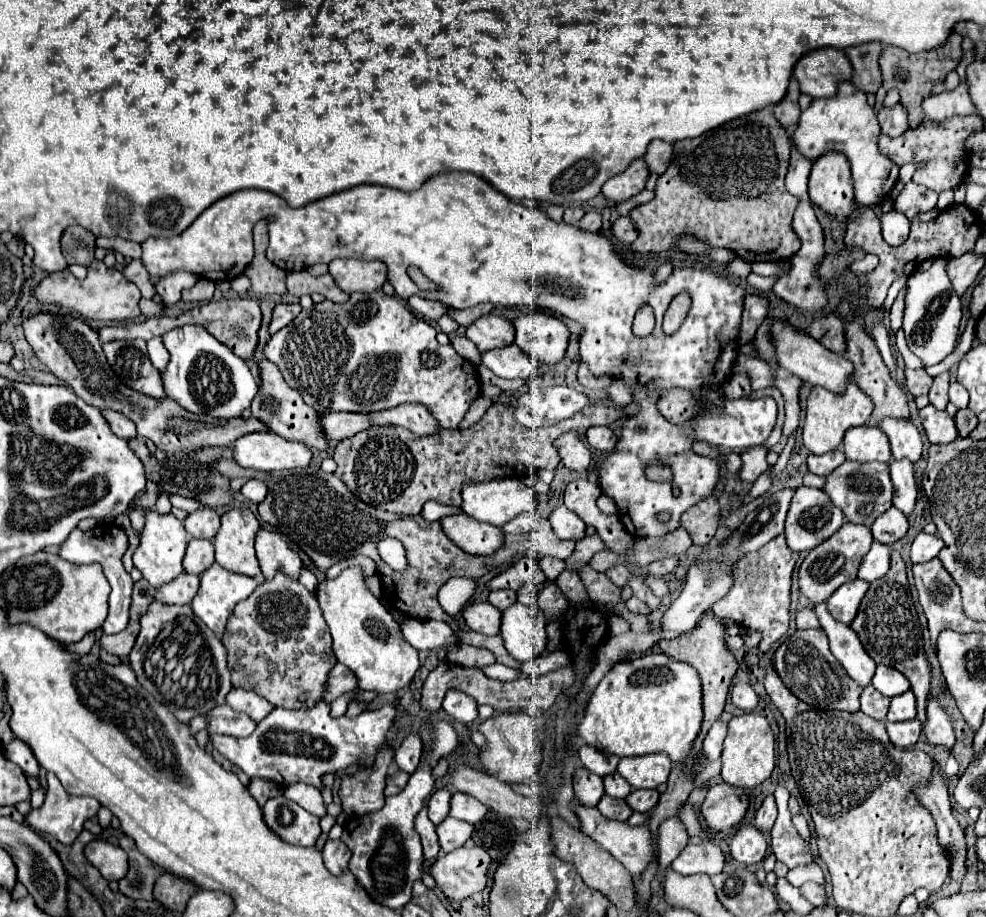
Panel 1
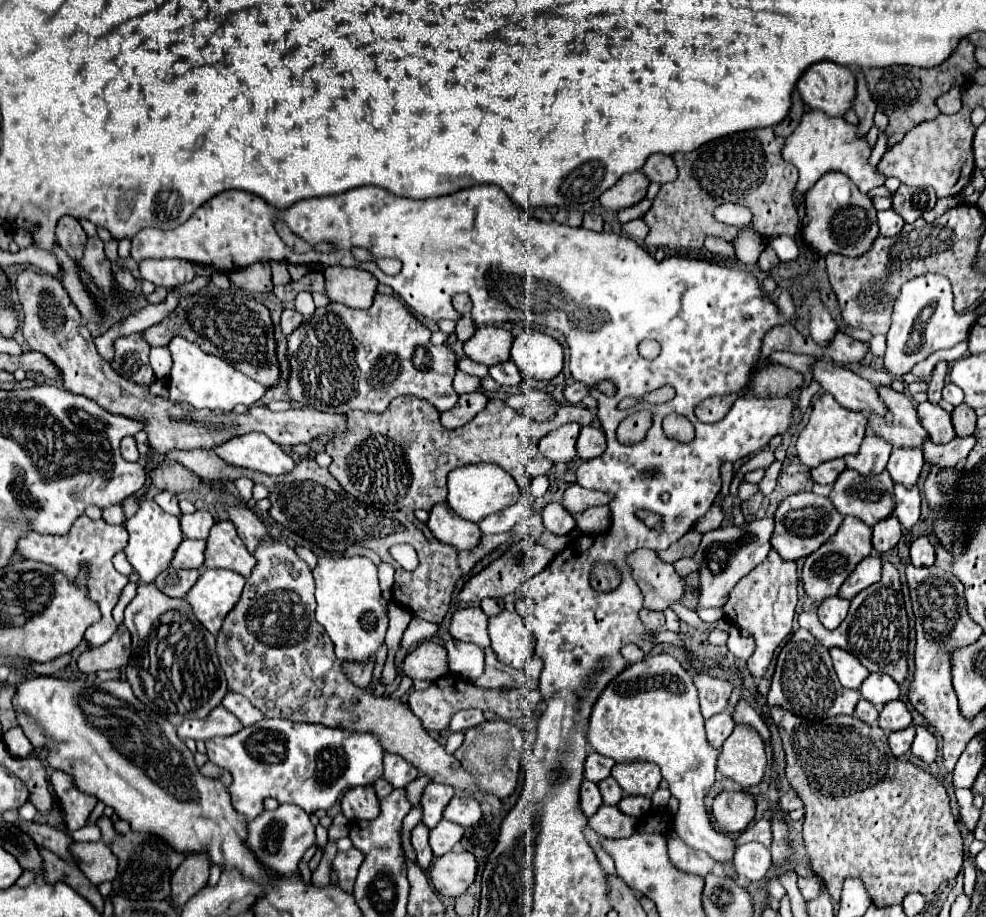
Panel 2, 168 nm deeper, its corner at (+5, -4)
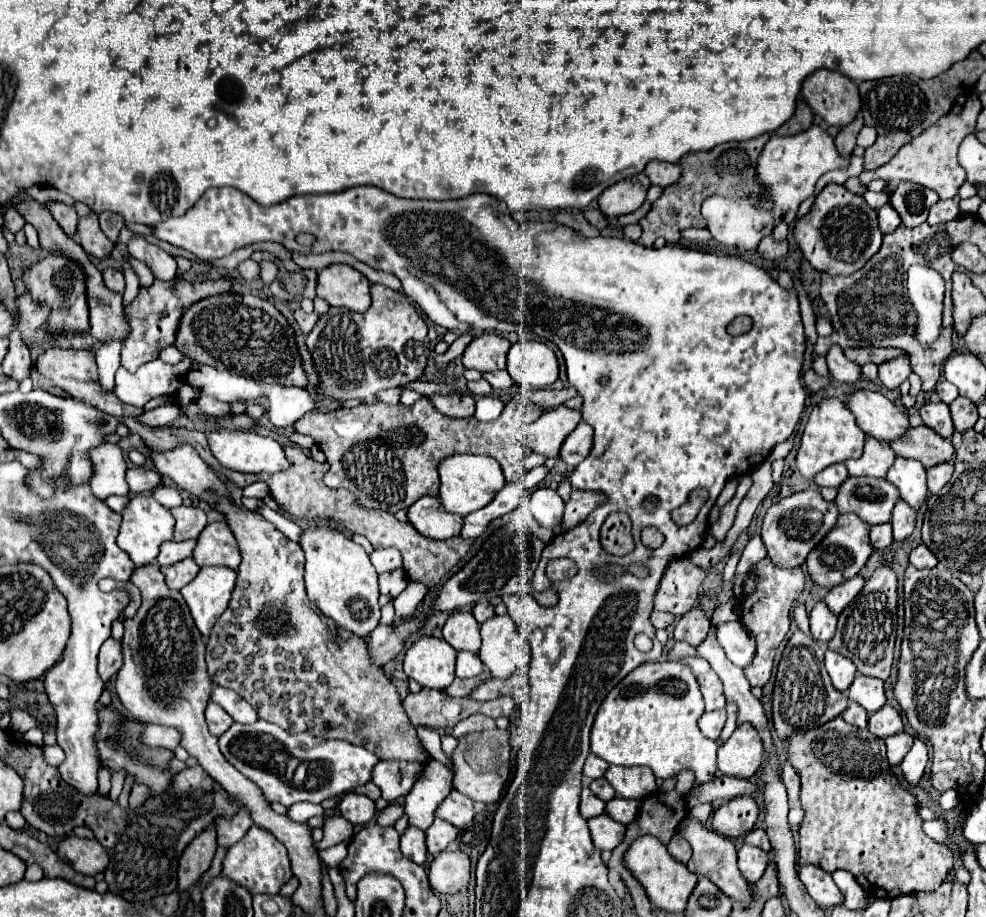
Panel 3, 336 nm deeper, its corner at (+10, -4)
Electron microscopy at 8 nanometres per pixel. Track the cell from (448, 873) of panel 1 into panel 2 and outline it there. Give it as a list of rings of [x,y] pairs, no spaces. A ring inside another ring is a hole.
[[[469,851],[447,853],[433,861],[431,883],[445,897],[459,897],[475,881],[477,859]]]

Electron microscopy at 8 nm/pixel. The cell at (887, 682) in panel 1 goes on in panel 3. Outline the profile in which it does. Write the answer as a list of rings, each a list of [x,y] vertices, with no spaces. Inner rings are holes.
[[[858,675],[854,683],[848,687],[848,697],[856,703],[860,703],[868,713],[878,711],[886,703],[884,695],[884,681],[876,677],[864,677]]]

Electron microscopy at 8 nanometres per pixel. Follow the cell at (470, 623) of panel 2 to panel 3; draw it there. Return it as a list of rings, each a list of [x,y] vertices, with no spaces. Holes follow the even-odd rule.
[[[454,611],[442,627],[444,639],[458,651],[478,651],[480,649],[480,623],[468,611]]]

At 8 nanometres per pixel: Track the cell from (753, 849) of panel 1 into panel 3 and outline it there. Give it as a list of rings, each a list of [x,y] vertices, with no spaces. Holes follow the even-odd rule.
[[[742,845],[740,851],[738,851],[738,867],[740,867],[740,873],[742,877],[752,885],[756,883],[762,875],[764,875],[764,869],[768,865],[770,857],[766,851],[762,851],[760,847],[754,847],[754,845]]]

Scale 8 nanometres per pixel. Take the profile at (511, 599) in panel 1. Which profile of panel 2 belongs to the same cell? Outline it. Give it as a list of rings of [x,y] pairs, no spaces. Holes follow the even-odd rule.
[[[483,599],[483,601],[481,601],[481,609],[485,611],[487,617],[499,615],[499,613],[503,611],[503,601],[501,601],[501,599]]]

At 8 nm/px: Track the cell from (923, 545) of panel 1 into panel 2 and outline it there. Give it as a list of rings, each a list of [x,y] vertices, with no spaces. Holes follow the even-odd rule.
[[[919,537],[911,543],[911,563],[915,567],[927,567],[935,563],[935,547],[927,537]]]

